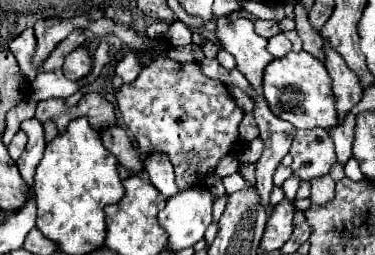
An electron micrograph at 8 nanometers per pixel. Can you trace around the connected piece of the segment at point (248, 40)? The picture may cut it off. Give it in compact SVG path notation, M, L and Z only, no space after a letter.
M219 18L217 38L221 40L223 48L235 56L237 70L255 90L261 90L265 66L273 60L273 54L267 52L267 38L259 36L253 30L253 22L247 18L239 18L235 22Z

